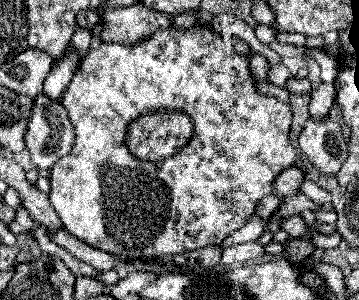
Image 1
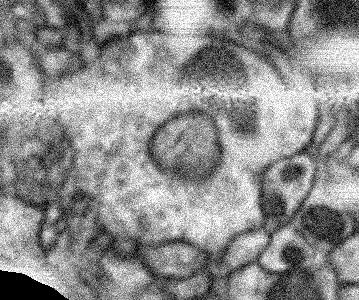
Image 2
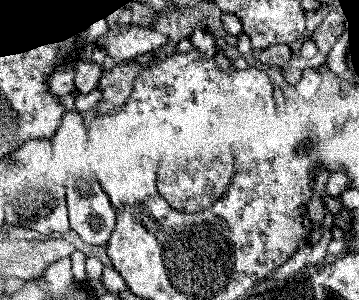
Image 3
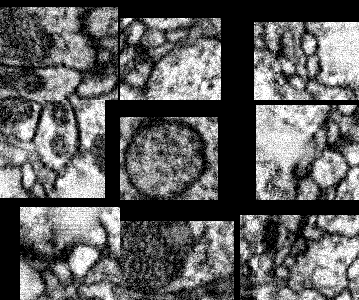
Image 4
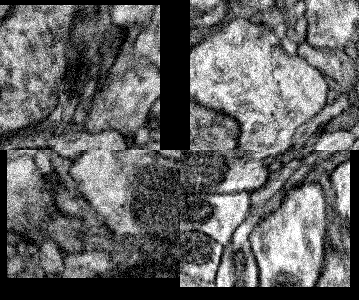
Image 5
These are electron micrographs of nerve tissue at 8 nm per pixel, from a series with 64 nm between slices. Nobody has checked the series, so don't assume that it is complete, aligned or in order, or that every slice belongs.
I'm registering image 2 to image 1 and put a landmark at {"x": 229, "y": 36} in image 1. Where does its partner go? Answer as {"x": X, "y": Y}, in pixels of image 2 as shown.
{"x": 90, "y": 214}

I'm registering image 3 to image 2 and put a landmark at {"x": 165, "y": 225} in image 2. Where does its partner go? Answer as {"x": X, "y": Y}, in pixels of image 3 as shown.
{"x": 143, "y": 104}

